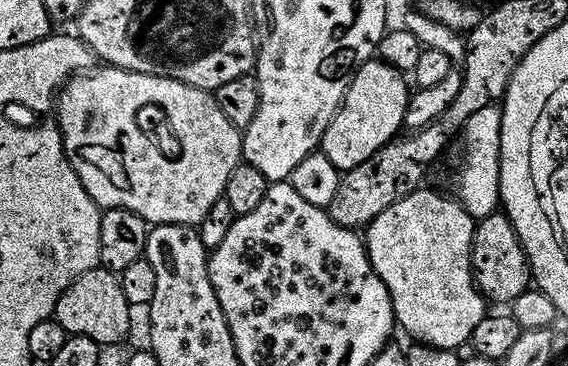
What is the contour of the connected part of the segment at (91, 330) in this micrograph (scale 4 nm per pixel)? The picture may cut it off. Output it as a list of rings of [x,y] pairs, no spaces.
[[[103,266],[86,270],[58,298],[54,318],[71,335],[94,338],[101,346],[116,344],[128,336],[128,327],[132,324],[133,309],[126,302],[126,294],[122,294],[122,286],[117,273],[109,272]]]

